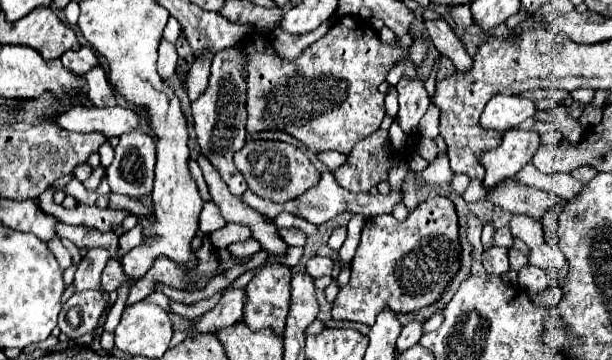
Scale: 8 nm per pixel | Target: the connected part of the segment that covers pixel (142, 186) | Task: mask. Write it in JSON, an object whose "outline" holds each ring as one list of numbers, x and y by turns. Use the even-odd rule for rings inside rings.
{"outline":[[133,129,119,137,115,159,107,167,107,177,113,193,129,197,147,195,153,189,155,141,151,135]]}

